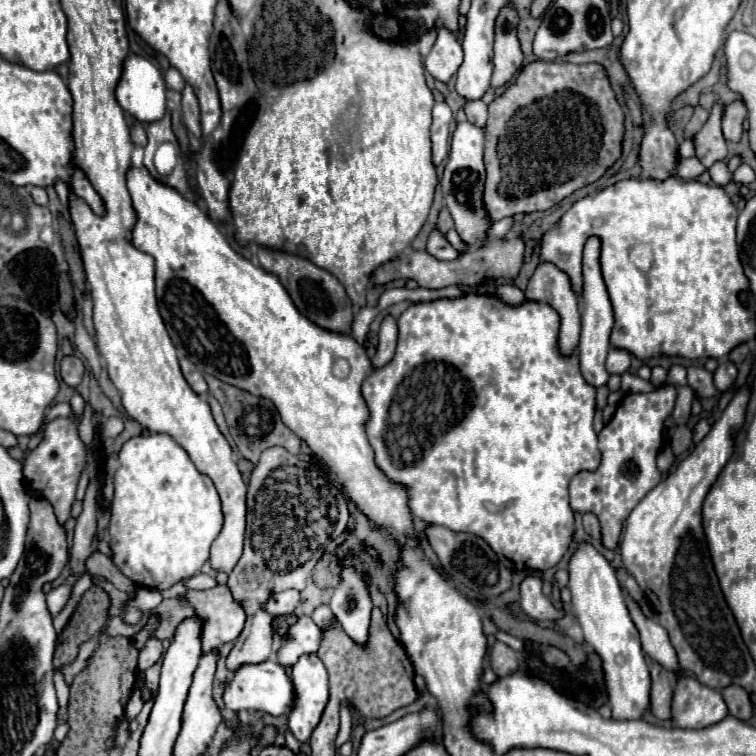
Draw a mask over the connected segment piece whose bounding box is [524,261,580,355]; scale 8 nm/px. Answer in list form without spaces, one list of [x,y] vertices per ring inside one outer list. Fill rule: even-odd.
[[[542,261],[538,263],[534,275],[530,277],[524,295],[530,301],[546,303],[558,311],[558,315],[562,317],[558,337],[560,351],[564,355],[570,355],[578,347],[580,311],[578,311],[578,295],[572,289],[568,273],[548,261]]]

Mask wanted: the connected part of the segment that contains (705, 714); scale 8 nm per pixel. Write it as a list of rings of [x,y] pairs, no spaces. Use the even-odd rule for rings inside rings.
[[[678,677],[672,701],[672,717],[678,727],[704,729],[728,715],[720,691],[714,691],[694,677]]]

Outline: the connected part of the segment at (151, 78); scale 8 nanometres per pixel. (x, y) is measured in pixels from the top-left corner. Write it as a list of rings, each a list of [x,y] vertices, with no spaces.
[[[128,55],[116,85],[116,101],[142,123],[162,119],[166,111],[166,85],[158,66],[140,55]]]

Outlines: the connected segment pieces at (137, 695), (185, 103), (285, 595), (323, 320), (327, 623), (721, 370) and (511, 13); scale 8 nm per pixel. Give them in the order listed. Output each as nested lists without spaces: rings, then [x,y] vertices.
[[[136,687],[128,705],[126,705],[126,711],[124,711],[124,719],[130,719],[130,717],[136,717],[142,709],[142,691]]]
[[[186,83],[182,91],[182,117],[190,133],[200,137],[200,109],[198,109],[198,99],[192,91],[192,87]]]
[[[288,589],[282,593],[272,593],[272,597],[268,597],[268,601],[264,603],[264,611],[270,617],[282,617],[282,615],[292,615],[294,609],[300,603],[300,591]]]
[[[260,247],[258,255],[260,255],[258,259],[260,259],[262,269],[280,279],[280,283],[284,285],[284,289],[288,291],[294,305],[298,307],[298,311],[304,317],[308,317],[312,323],[316,323],[318,327],[322,327],[326,331],[340,333],[340,335],[352,333],[352,321],[354,321],[352,303],[350,303],[344,287],[340,285],[340,281],[332,273],[316,267],[308,259],[302,259],[302,257],[290,255],[290,253],[280,253],[280,251],[270,251],[270,249]]]
[[[320,605],[320,607],[312,613],[312,619],[314,619],[314,623],[316,623],[320,629],[328,629],[328,627],[332,627],[332,625],[336,623],[336,617],[334,617],[334,613],[328,609],[328,605]]]
[[[722,361],[720,367],[718,367],[716,373],[714,373],[714,383],[716,383],[718,391],[724,393],[724,391],[728,391],[728,389],[734,387],[736,377],[738,377],[738,369],[736,369],[736,365],[734,365],[732,361]]]
[[[512,3],[500,9],[496,19],[496,39],[494,39],[494,73],[492,87],[500,87],[512,79],[512,75],[522,67],[524,55],[520,49],[520,41],[516,37],[516,27],[520,23],[518,11]]]

